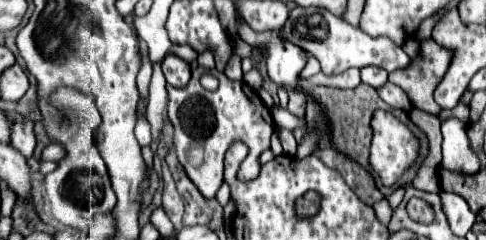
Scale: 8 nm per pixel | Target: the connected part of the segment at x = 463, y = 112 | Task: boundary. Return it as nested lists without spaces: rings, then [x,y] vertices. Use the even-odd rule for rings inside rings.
[[[459,103],[452,110],[442,109],[441,112],[439,113],[438,117],[441,120],[445,120],[450,117],[456,117],[467,123],[469,121],[469,117],[470,117],[470,110],[468,107]]]

